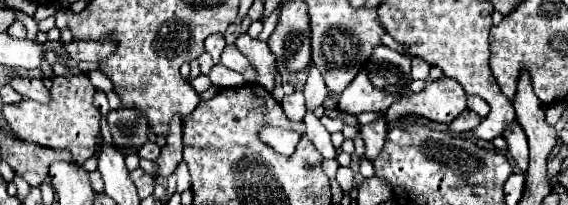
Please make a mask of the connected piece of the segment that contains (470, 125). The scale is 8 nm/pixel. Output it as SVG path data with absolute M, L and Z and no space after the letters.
M465 110L465 114L459 114L459 116L455 118L455 122L453 122L453 124L449 124L449 132L451 132L451 134L469 132L469 130L473 130L479 122L481 122L481 118L479 118L475 112Z

